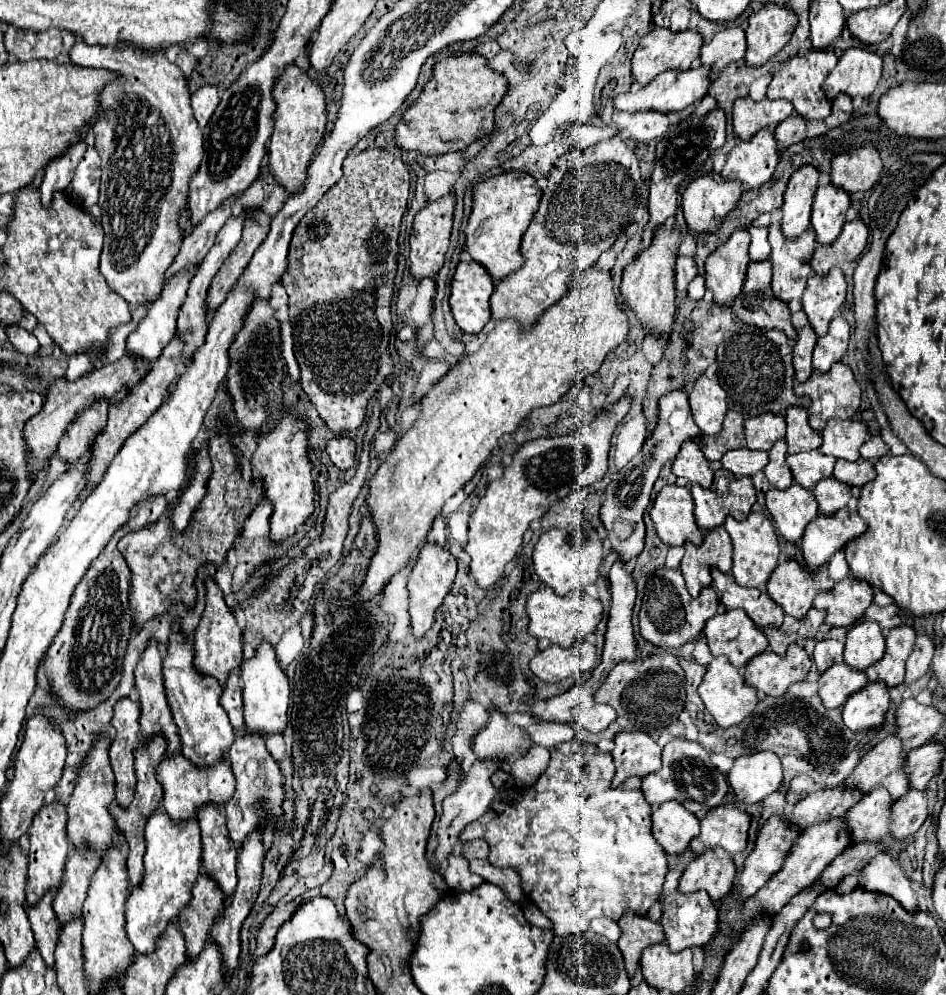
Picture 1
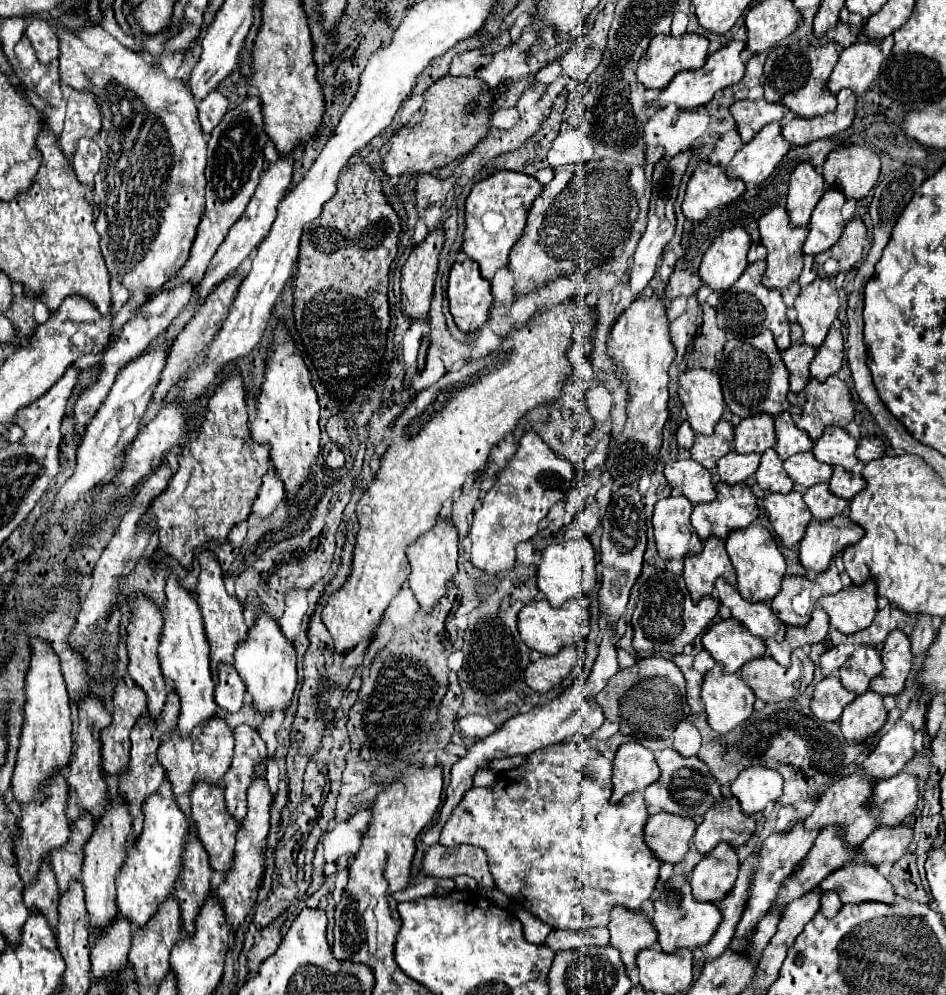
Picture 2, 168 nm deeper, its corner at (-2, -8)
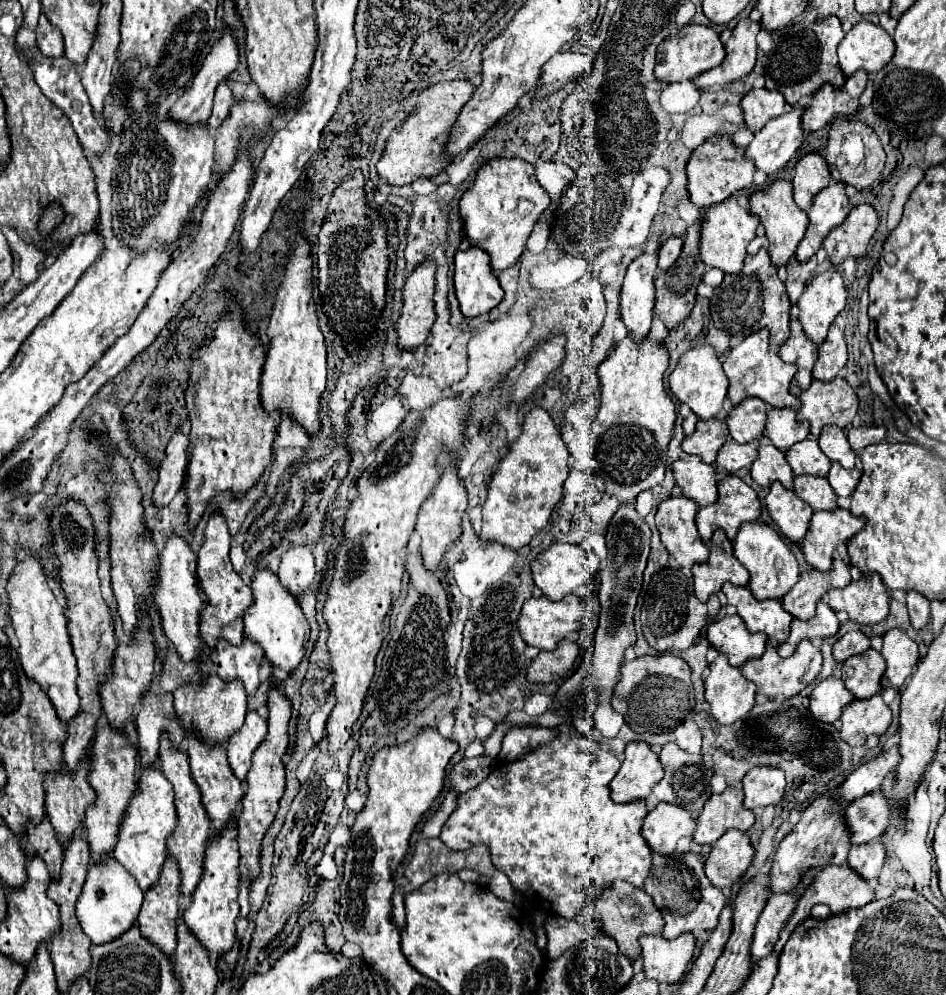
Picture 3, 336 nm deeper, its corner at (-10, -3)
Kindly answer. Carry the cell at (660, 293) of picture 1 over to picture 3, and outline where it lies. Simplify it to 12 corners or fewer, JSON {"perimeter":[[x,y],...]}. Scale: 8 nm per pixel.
{"perimeter":[[664,343],[598,369],[590,455],[620,503],[664,479],[676,407]]}

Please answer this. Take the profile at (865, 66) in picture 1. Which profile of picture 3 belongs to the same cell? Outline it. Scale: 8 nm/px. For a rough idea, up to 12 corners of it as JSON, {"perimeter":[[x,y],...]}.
{"perimeter":[[854,25],[838,45],[846,77],[874,75],[892,59],[880,25]]}

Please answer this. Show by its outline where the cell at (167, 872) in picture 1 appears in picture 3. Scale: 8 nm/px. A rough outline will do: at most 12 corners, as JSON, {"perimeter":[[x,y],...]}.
{"perimeter":[[144,769],[116,861],[146,893],[176,827],[172,783]]}

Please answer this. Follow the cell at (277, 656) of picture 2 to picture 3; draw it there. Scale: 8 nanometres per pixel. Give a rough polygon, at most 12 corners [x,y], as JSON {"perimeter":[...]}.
{"perimeter":[[270,571],[252,581],[244,637],[290,675],[306,653],[308,621]]}

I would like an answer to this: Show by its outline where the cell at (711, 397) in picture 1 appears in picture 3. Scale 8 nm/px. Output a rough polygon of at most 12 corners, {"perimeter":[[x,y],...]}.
{"perimeter":[[708,345],[684,353],[668,377],[700,419],[722,409],[728,377]]}

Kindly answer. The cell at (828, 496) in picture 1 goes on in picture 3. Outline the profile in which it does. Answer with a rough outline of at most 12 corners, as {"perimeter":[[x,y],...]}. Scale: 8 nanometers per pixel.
{"perimeter":[[794,477],[794,491],[814,511],[832,511],[838,497],[826,477]]}

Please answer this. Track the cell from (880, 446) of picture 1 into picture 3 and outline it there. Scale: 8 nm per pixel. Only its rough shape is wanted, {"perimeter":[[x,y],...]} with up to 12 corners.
{"perimeter":[[858,427],[848,431],[856,453],[882,443],[884,427]]}

